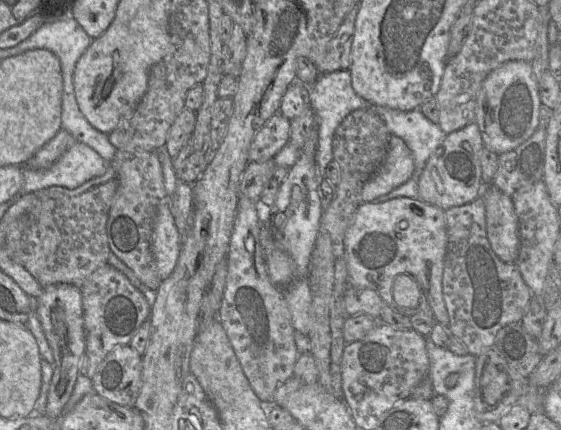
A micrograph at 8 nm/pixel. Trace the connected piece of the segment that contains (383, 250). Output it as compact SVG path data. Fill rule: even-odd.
M398 197L383 203L362 203L345 235L345 251L351 287L373 289L378 292L385 304L411 317L417 312L417 308L402 307L393 297L394 280L400 274L408 274L421 286L436 321L448 329L450 319L442 291L447 253L444 210L419 198ZM414 208L419 208L422 214L416 214Z

